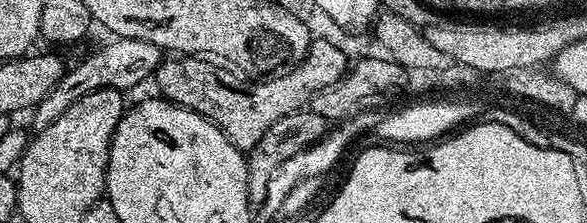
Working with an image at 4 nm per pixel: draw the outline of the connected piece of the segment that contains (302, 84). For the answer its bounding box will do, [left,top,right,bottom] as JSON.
[155,38,351,153]

